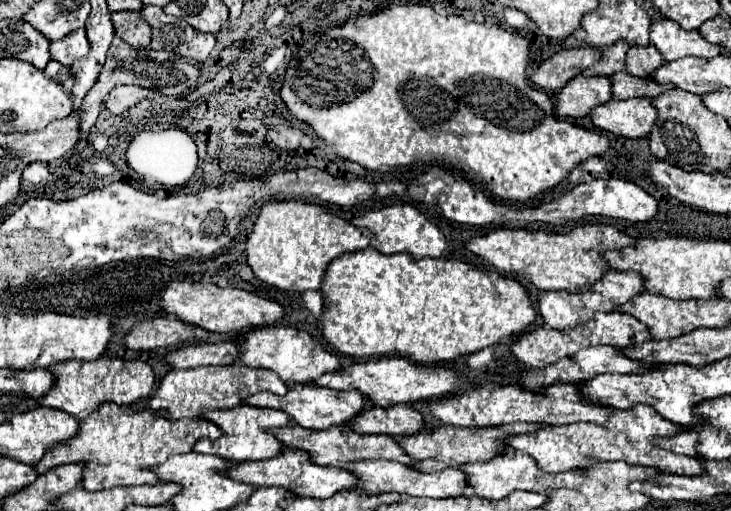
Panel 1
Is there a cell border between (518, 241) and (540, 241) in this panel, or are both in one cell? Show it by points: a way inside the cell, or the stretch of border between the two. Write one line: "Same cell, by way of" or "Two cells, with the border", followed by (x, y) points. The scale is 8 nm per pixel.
Same cell, by way of (529, 244)

